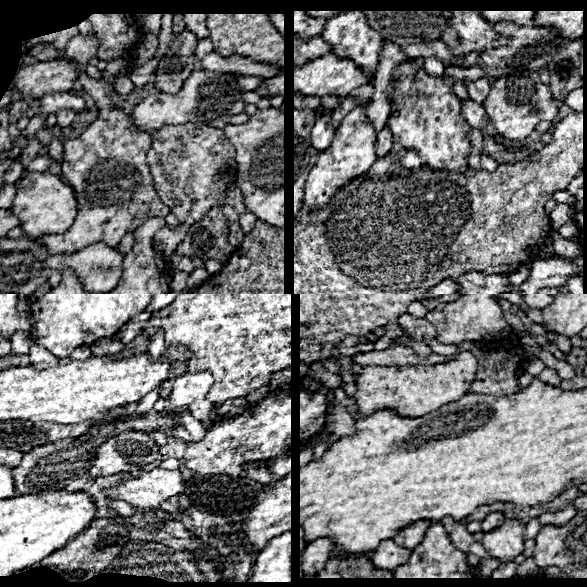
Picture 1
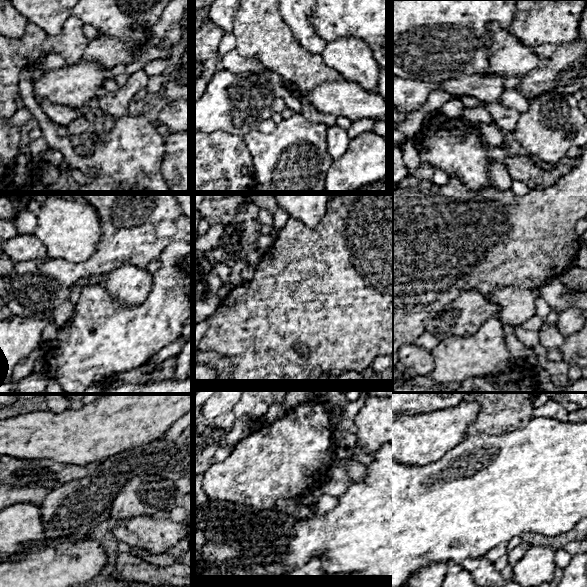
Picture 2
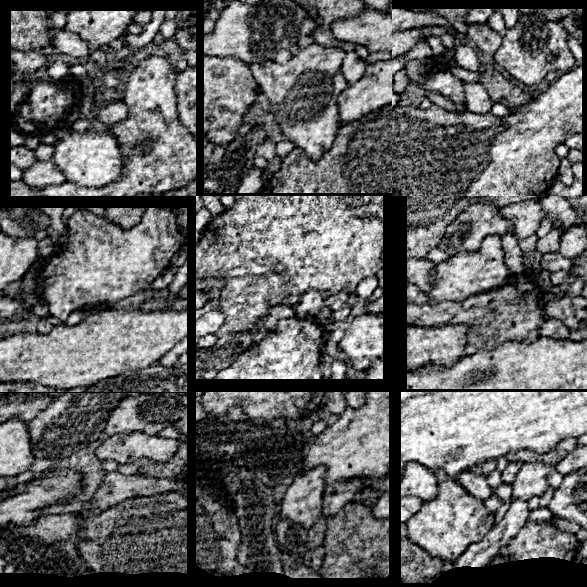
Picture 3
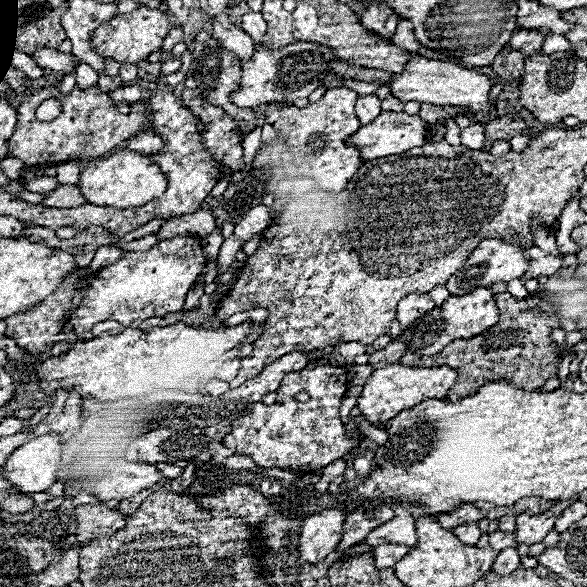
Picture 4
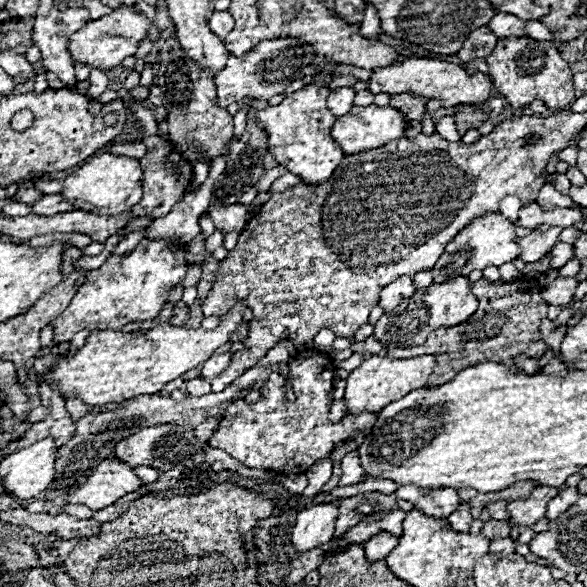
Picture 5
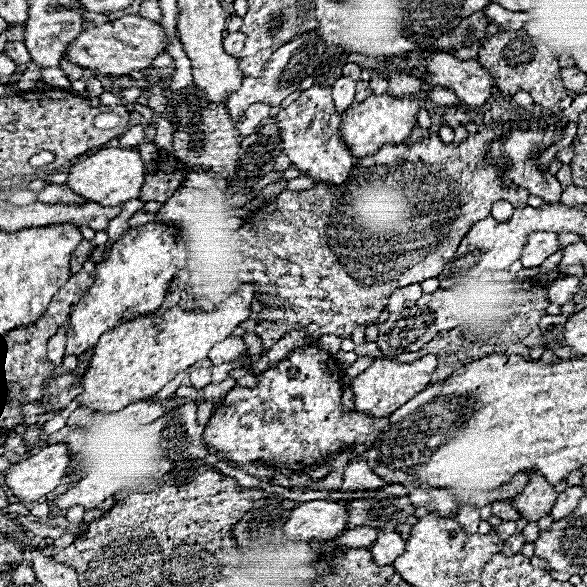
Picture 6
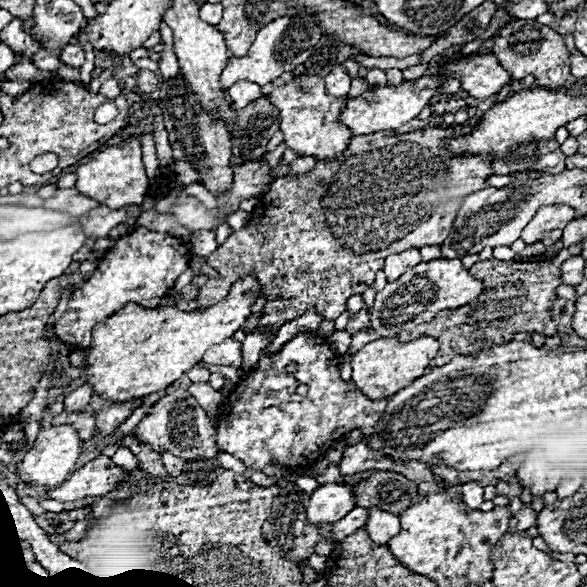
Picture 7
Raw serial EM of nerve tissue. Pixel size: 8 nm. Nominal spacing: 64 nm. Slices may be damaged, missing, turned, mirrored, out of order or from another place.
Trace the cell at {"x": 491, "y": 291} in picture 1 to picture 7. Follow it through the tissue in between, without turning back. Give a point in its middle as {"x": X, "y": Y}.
{"x": 552, "y": 217}

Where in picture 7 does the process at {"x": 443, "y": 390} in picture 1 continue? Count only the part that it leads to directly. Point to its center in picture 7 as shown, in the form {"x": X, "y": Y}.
{"x": 384, "y": 367}

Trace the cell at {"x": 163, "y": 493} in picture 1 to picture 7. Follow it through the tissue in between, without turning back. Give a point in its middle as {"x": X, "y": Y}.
{"x": 100, "y": 477}

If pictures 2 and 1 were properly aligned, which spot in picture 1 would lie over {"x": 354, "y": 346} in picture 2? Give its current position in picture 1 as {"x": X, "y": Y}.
{"x": 353, "y": 319}

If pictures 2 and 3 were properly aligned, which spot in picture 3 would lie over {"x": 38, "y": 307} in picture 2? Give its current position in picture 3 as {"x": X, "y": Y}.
{"x": 29, "y": 231}

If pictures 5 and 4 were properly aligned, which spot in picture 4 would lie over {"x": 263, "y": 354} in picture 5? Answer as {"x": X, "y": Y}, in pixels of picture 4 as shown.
{"x": 281, "y": 353}

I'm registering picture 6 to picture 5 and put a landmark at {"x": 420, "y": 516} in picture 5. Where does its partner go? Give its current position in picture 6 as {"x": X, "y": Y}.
{"x": 429, "y": 523}

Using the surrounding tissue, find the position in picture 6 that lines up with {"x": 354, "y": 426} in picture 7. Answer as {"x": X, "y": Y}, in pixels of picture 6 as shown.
{"x": 357, "y": 441}

